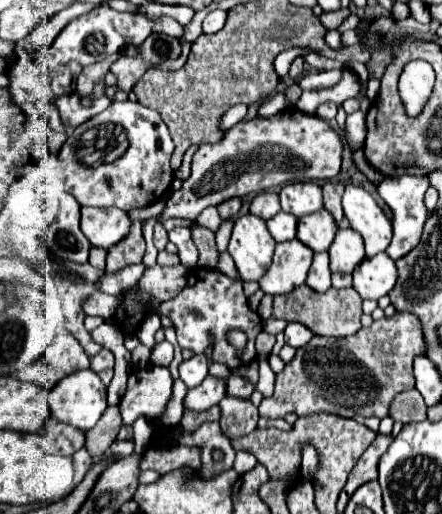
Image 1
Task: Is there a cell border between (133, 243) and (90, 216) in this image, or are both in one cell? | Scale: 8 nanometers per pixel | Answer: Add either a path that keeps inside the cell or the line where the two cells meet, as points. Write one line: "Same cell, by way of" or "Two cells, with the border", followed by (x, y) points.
Two cells, with the border (107, 251), (110, 250), (112, 246), (116, 246), (118, 242), (122, 242), (122, 240), (126, 238), (128, 234), (130, 234), (133, 221)

